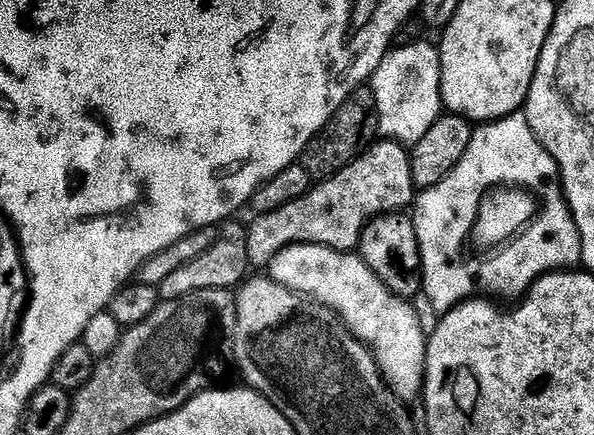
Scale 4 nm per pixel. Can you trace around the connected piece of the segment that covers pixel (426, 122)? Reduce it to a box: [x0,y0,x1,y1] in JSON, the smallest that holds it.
[371,42,443,146]

